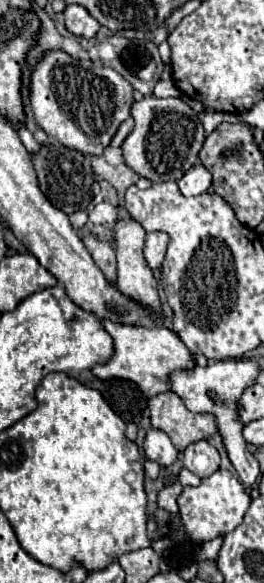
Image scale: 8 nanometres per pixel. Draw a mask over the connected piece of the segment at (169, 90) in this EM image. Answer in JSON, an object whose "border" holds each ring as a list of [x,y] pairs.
{"border":[[[160,79],[160,81],[156,83],[152,95],[154,95],[154,97],[182,97],[182,93],[176,89],[176,85],[174,85],[172,79],[166,79],[166,81]]]}

